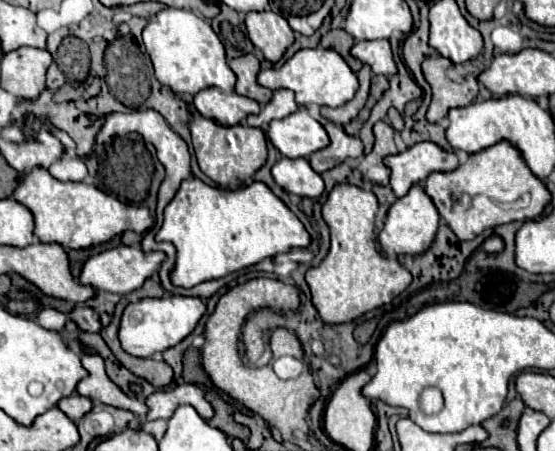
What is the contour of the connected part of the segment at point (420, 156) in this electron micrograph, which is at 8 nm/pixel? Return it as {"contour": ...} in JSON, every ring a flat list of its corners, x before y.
{"contour":[[421,141,397,155,387,155,385,165,391,169,391,189,395,197,401,197,411,185,423,183,429,173,453,171,459,165,459,159,433,141]]}

